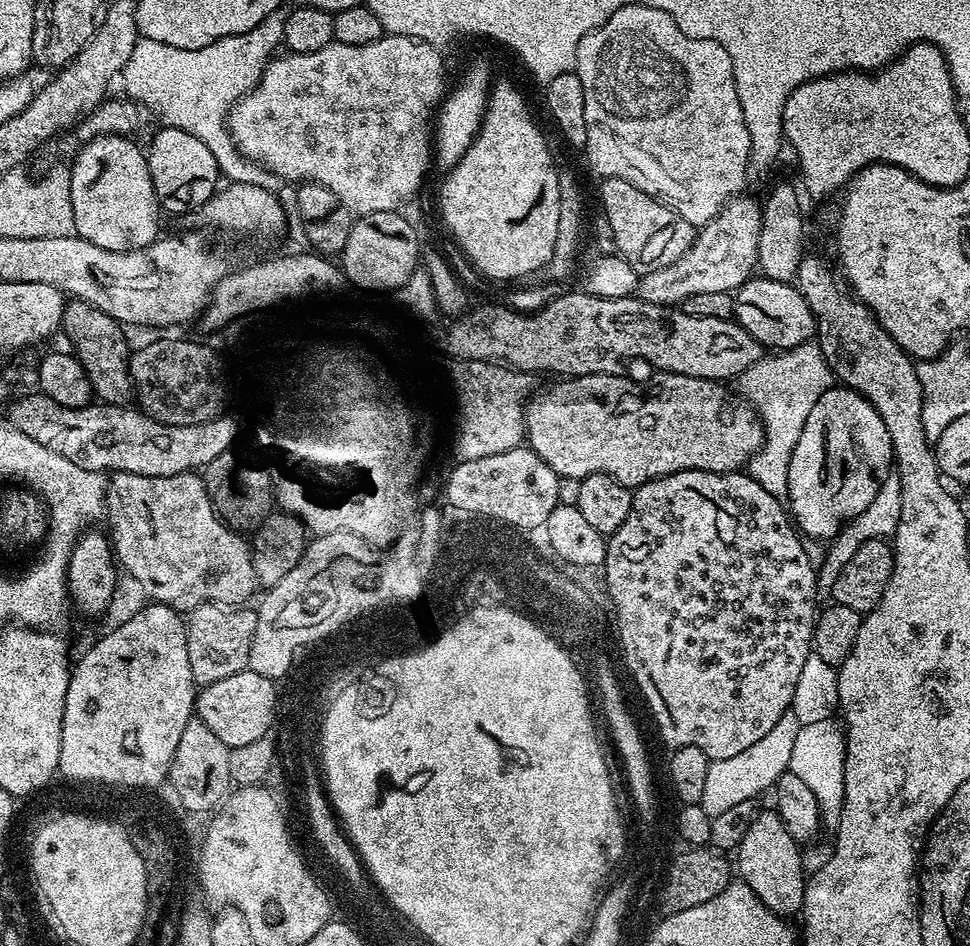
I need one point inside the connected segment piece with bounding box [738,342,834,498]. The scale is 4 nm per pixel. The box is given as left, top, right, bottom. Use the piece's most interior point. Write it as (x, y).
(782, 388)

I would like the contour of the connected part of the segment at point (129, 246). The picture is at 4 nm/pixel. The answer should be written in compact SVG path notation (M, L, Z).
M124 134L94 136L83 147L76 161L70 164L69 174L69 198L73 202L75 235L94 242L94 246L115 252L133 252L155 243L161 235L159 212L162 212L162 202L156 197L145 149L141 145L139 148L132 138Z

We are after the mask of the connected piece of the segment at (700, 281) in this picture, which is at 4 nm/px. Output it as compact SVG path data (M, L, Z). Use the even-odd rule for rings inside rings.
M741 194L734 200L730 200L728 205L719 212L713 220L703 225L699 229L696 241L690 246L690 250L686 254L682 254L682 258L678 258L678 262L674 262L670 266L660 268L656 272L646 272L639 277L638 280L638 296L645 304L662 304L665 306L680 306L688 296L696 294L709 294L714 291L724 291L735 293L737 288L741 288L747 280L753 279L754 273L757 271L758 265L756 263L756 255L758 254L758 238L760 237L760 221L762 219L762 208L759 203L752 201L748 194Z

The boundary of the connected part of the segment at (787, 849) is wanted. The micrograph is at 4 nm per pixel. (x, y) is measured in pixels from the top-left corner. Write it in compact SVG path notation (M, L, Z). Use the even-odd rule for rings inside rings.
M774 810L757 811L746 834L742 834L740 845L734 850L734 868L740 871L739 879L750 886L753 894L771 912L781 918L789 918L804 907L804 885L806 869L802 859L801 845L786 830L782 818Z

